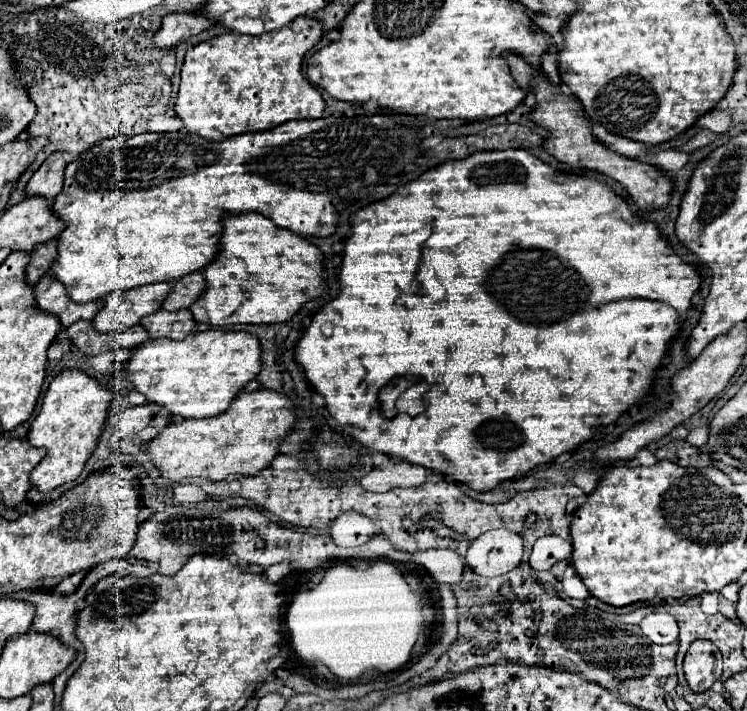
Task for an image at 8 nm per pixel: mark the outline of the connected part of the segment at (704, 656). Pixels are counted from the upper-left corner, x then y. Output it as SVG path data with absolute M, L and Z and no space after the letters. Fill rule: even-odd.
M694 641L684 659L684 675L692 691L708 691L722 675L722 653L710 641Z

